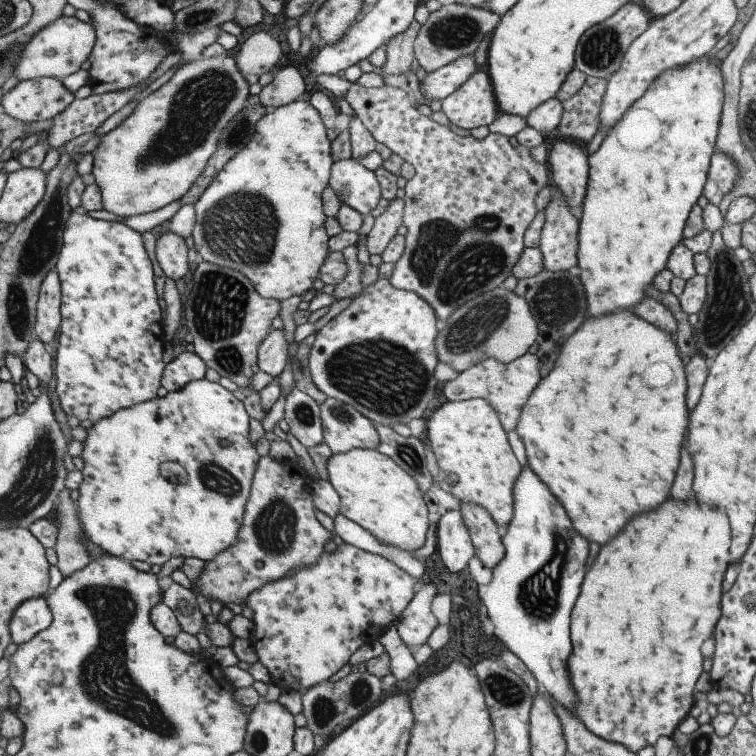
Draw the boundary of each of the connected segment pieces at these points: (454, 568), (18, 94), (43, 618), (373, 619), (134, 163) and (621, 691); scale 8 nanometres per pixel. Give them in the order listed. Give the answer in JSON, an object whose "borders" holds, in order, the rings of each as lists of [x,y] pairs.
{"borders":[[[[460,511],[445,512],[433,533],[435,539],[432,541],[450,572],[460,572],[469,566],[470,559],[475,556],[475,548]]],[[[54,77],[20,81],[2,97],[5,113],[16,120],[33,123],[54,119],[74,102],[75,94]]],[[[42,597],[30,599],[20,604],[20,608],[16,608],[12,614],[12,620],[9,620],[11,642],[17,645],[27,643],[38,632],[48,628],[51,622],[52,615],[47,600]]],[[[344,543],[338,546],[333,554],[324,552],[319,561],[311,567],[299,569],[290,575],[287,575],[282,580],[277,580],[275,583],[265,584],[258,591],[254,591],[248,598],[246,606],[254,610],[255,614],[253,621],[255,629],[249,636],[249,642],[259,656],[259,661],[266,666],[271,676],[271,681],[284,690],[295,690],[304,692],[310,687],[316,686],[318,683],[327,681],[330,676],[334,676],[344,664],[348,663],[350,656],[364,644],[370,644],[378,640],[381,635],[381,630],[388,625],[394,625],[399,620],[404,609],[410,604],[414,594],[414,579],[407,572],[404,572],[399,566],[396,566],[392,561],[385,559],[383,556],[366,552],[365,550],[356,548],[355,546]]],[[[216,55],[215,57],[204,57],[201,59],[190,61],[178,69],[168,82],[160,86],[156,91],[146,96],[143,100],[137,103],[134,111],[116,128],[108,131],[105,135],[99,138],[99,143],[92,152],[93,166],[91,173],[95,176],[95,184],[100,187],[103,209],[118,216],[128,217],[136,214],[146,214],[146,212],[154,212],[174,200],[181,199],[196,182],[196,179],[202,174],[206,168],[208,159],[211,158],[214,151],[219,147],[221,135],[226,130],[226,127],[232,122],[232,119],[239,114],[240,111],[248,104],[247,98],[251,94],[249,91],[249,84],[245,76],[237,67],[236,61],[230,56]]],[[[668,498],[656,510],[634,516],[614,540],[608,540],[608,544],[602,546],[598,558],[594,560],[594,564],[584,576],[584,582],[580,586],[580,596],[572,608],[570,638],[574,650],[568,659],[567,666],[573,689],[579,698],[575,706],[576,716],[593,735],[610,742],[623,744],[627,749],[637,753],[645,746],[655,745],[660,736],[672,737],[677,726],[690,712],[696,700],[695,695],[697,695],[694,686],[703,672],[704,658],[700,654],[700,646],[704,640],[712,636],[721,617],[722,579],[730,563],[728,548],[731,542],[731,528],[728,520],[727,514],[724,514],[720,508],[698,504],[696,500],[682,502],[682,500]]]]}

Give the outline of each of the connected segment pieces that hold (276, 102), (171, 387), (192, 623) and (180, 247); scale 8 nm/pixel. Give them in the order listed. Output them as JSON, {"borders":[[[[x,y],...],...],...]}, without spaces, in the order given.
{"borders":[[[[294,66],[279,67],[272,82],[261,88],[260,104],[281,107],[296,101],[305,90],[304,78]]],[[[184,351],[165,364],[161,386],[168,392],[174,392],[187,382],[204,379],[207,370],[204,361],[196,353]]],[[[176,583],[170,584],[170,587],[163,592],[162,603],[177,616],[182,631],[196,635],[203,631],[205,616],[198,607],[196,595],[191,589]]],[[[168,230],[156,241],[157,260],[168,278],[177,281],[190,270],[188,265],[188,246],[185,238]]]]}

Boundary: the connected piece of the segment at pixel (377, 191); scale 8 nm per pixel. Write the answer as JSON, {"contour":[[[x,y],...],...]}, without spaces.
{"contour":[[[354,158],[333,163],[329,186],[341,204],[350,205],[363,216],[370,214],[381,199],[381,186],[374,171]]]}

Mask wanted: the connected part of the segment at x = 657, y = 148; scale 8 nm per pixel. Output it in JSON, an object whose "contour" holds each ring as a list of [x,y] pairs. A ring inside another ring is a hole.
{"contour":[[[713,53],[713,54],[710,54],[710,55],[706,55],[706,56],[703,56],[703,57],[702,57],[702,58],[699,58],[699,59],[698,59],[698,60],[695,60],[695,61],[692,61],[692,62],[691,62],[691,63],[688,63],[688,64],[685,64],[685,65],[684,65],[684,66],[679,66],[679,67],[678,67],[678,68],[671,68],[671,69],[668,69],[668,70],[665,70],[665,71],[664,71],[664,72],[661,72],[661,75],[658,75],[658,76],[657,76],[657,77],[656,77],[656,78],[655,78],[655,79],[654,79],[654,80],[653,80],[653,81],[652,81],[652,82],[651,82],[651,83],[650,83],[650,84],[649,84],[649,85],[648,85],[648,88],[647,88],[647,89],[646,89],[646,92],[645,92],[645,93],[644,93],[644,94],[643,94],[643,95],[642,95],[642,96],[641,96],[641,97],[640,97],[640,98],[639,98],[639,99],[638,99],[638,100],[636,100],[636,102],[634,102],[634,104],[632,104],[632,106],[630,106],[630,108],[628,108],[628,110],[627,110],[627,111],[626,111],[626,112],[624,112],[624,114],[623,114],[623,115],[622,115],[622,118],[620,118],[620,120],[618,120],[618,122],[617,122],[617,123],[616,123],[616,124],[615,124],[615,125],[614,125],[614,126],[613,126],[613,127],[612,127],[612,128],[611,128],[611,129],[610,129],[610,130],[609,130],[609,133],[608,133],[608,134],[607,134],[607,135],[606,135],[606,138],[604,138],[604,140],[603,140],[603,141],[602,141],[602,144],[601,144],[601,145],[600,145],[600,146],[599,146],[599,147],[598,147],[598,150],[595,150],[595,151],[594,151],[594,152],[593,152],[593,153],[590,153],[590,154],[588,154],[588,164],[589,164],[589,179],[588,179],[588,182],[587,182],[587,191],[586,191],[586,194],[585,194],[585,199],[584,199],[584,202],[583,202],[583,206],[582,206],[582,212],[581,212],[581,214],[580,214],[580,219],[579,219],[579,231],[578,231],[578,238],[577,238],[577,241],[578,241],[578,248],[577,248],[577,256],[578,256],[578,266],[580,266],[580,268],[582,268],[582,276],[580,276],[580,280],[582,280],[582,284],[584,284],[584,290],[586,290],[586,294],[588,294],[588,308],[590,308],[590,314],[594,314],[594,316],[596,316],[596,314],[608,314],[608,312],[614,312],[614,310],[618,310],[618,308],[630,308],[630,306],[634,306],[634,304],[636,304],[636,302],[640,302],[640,300],[642,300],[642,298],[644,298],[644,290],[646,290],[646,296],[648,296],[648,294],[647,294],[647,288],[648,288],[648,287],[649,287],[649,286],[650,286],[650,284],[653,284],[653,278],[654,278],[654,277],[655,277],[655,276],[656,276],[656,275],[658,275],[658,274],[659,274],[659,272],[660,272],[660,271],[661,271],[661,270],[662,270],[662,269],[666,269],[666,266],[667,266],[667,260],[668,260],[668,257],[669,257],[669,256],[670,256],[670,253],[671,253],[671,252],[672,252],[672,249],[673,249],[673,248],[674,248],[674,247],[675,247],[675,246],[676,246],[676,245],[677,245],[677,244],[678,244],[678,243],[680,243],[680,242],[682,242],[682,240],[683,240],[683,230],[684,230],[684,227],[685,227],[685,224],[686,224],[686,223],[687,223],[687,218],[688,218],[688,217],[689,217],[689,212],[690,212],[690,211],[691,211],[691,208],[692,208],[692,207],[693,207],[693,206],[694,206],[694,205],[696,205],[696,201],[697,201],[697,200],[698,200],[698,198],[700,198],[700,196],[702,196],[702,194],[703,194],[703,188],[704,188],[704,185],[705,185],[705,184],[706,184],[706,181],[707,181],[707,176],[708,176],[708,173],[709,173],[709,168],[710,168],[710,161],[711,161],[711,158],[712,158],[712,157],[713,157],[713,155],[714,155],[714,154],[715,154],[715,144],[716,144],[716,141],[717,141],[717,136],[718,136],[718,133],[719,133],[719,126],[720,126],[720,121],[721,121],[721,114],[722,114],[722,111],[723,111],[723,106],[724,106],[724,101],[725,101],[725,98],[724,98],[724,95],[725,95],[725,94],[724,94],[724,89],[723,89],[723,88],[724,88],[724,77],[723,77],[723,72],[722,72],[722,71],[721,71],[721,62],[722,62],[722,61],[719,61],[719,60],[714,60],[714,59],[712,59],[712,57],[713,57],[713,55],[714,55],[714,53]]]}

